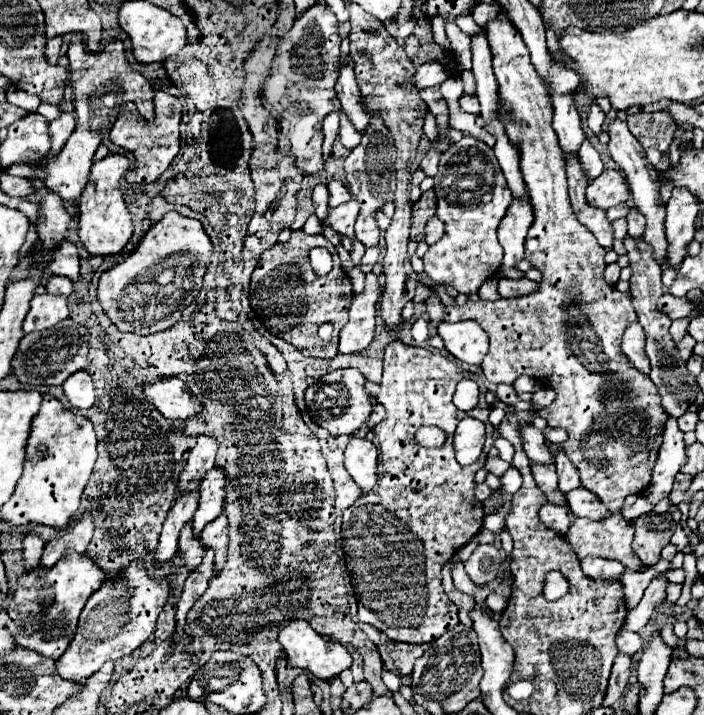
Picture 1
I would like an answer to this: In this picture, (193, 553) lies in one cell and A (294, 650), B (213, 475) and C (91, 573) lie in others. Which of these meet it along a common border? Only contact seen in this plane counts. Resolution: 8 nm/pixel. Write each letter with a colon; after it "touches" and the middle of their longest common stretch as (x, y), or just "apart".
A: apart
B: touches (192, 533)
C: apart

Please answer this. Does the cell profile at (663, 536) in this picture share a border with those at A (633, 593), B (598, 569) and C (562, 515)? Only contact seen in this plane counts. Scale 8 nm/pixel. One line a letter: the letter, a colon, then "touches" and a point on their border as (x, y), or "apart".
A: touches (654, 564)
B: apart
C: apart

